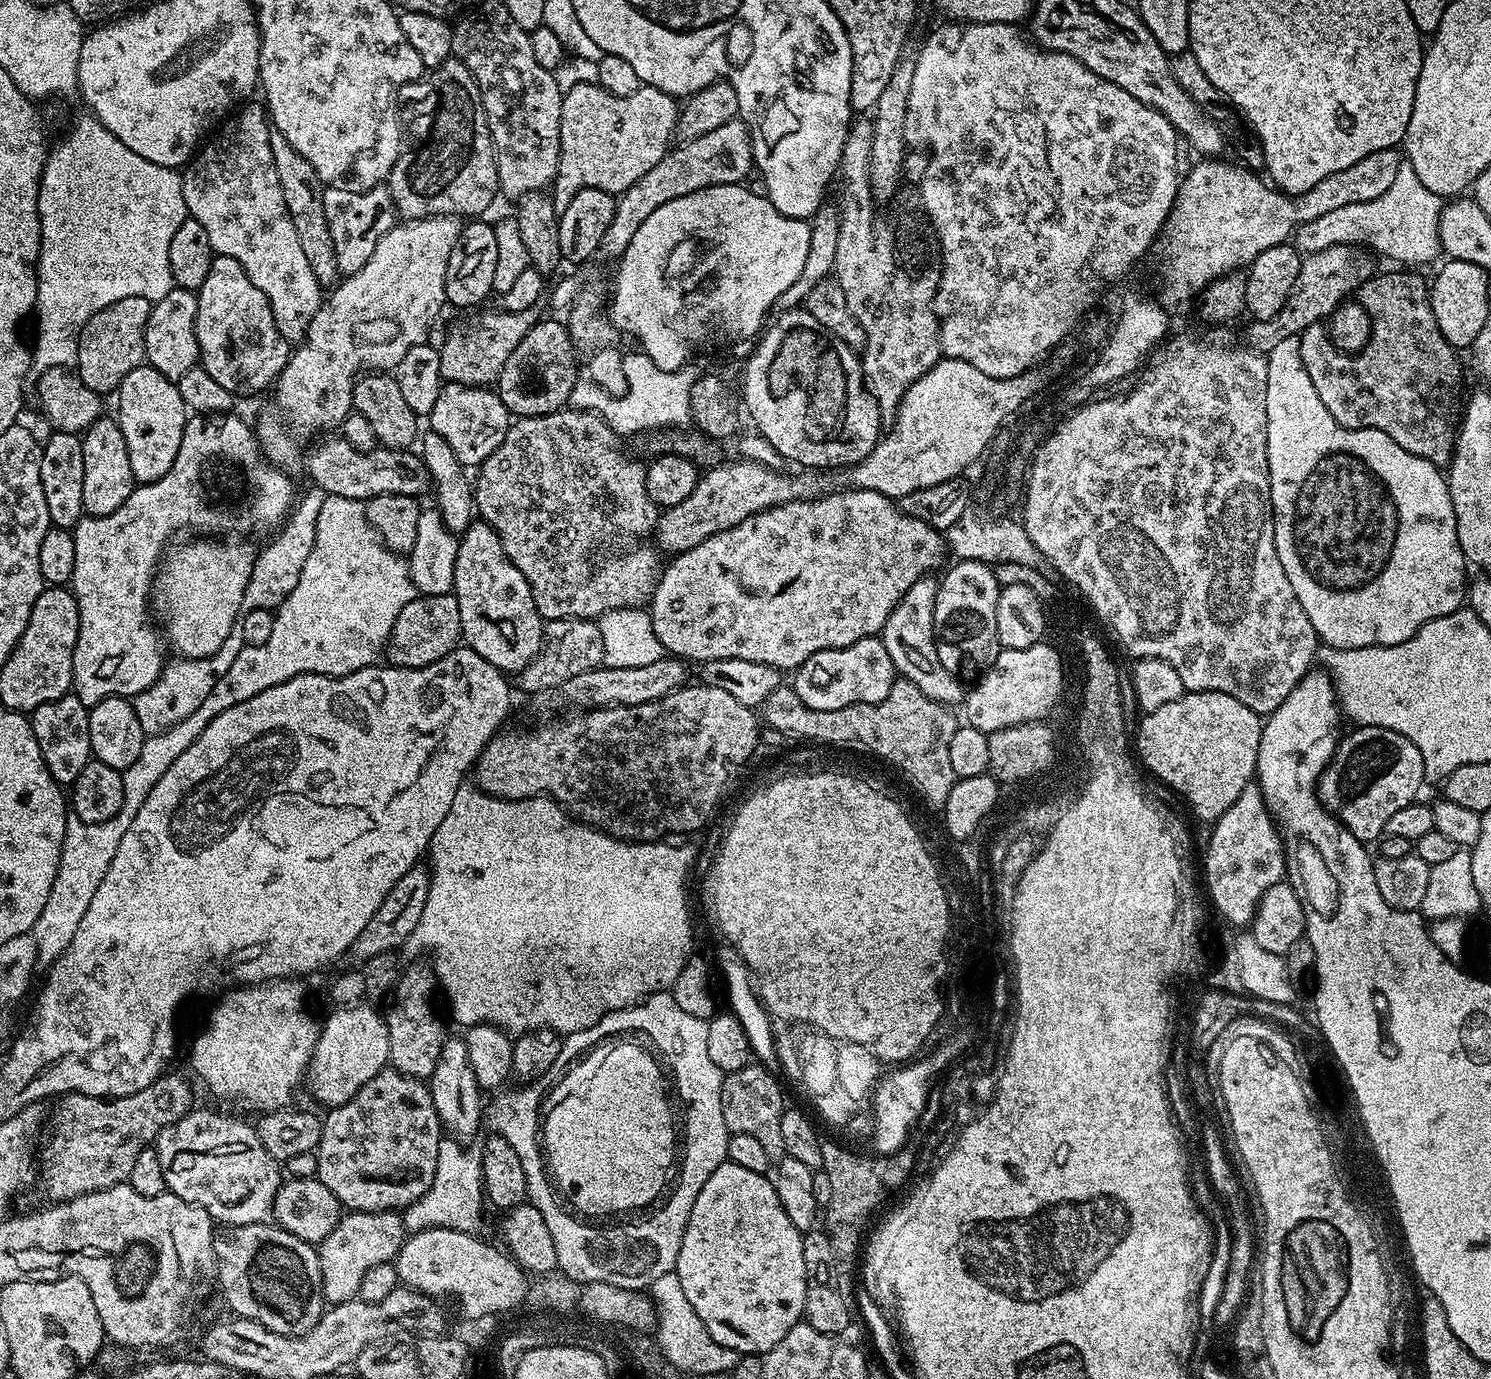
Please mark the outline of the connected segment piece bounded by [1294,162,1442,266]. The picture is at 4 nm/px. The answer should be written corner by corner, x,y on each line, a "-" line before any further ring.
1401,163
1398,175
1390,190
1382,194
1380,198
1374,198
1370,202
1354,202
1354,206
1341,206
1339,210
1330,210
1330,214
1322,214
1322,218
1314,218
1314,222
1301,224
1294,233
1294,247
1301,254
1311,254
1318,250
1326,250
1335,244
1353,244
1360,246
1365,240
1372,248
1377,248
1384,256
1397,260
1400,266
1420,266
1416,264
1428,264
1437,255
1441,255
1440,246
1440,210
1441,197
1431,193
1422,186
1411,165

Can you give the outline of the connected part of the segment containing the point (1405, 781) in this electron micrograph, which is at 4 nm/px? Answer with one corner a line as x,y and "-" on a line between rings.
1359,726
1351,729
1353,732
1343,737
1336,746
1336,753
1332,756
1330,765
1330,776
1336,784
1319,785
1318,791
1325,808
1332,813
1336,819
1340,820
1354,834
1354,838
1365,842
1379,841
1384,836
1386,822
1390,822
1390,817
1397,810
1402,810
1402,806
1410,806
1417,803
1420,787
1426,784
1424,779
1424,767
1422,766
1422,754
1418,754
1418,746
1410,742
1402,734
1394,730
1386,730
1378,726
1361,728

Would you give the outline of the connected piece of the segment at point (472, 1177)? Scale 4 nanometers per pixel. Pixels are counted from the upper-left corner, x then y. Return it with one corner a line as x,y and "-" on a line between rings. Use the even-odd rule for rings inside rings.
455,1139
440,1142
438,1170
427,1194
421,1200
403,1209
404,1227
409,1233
423,1228
457,1228
459,1232
472,1232
480,1224
480,1211
486,1208
484,1181
480,1179
480,1157
475,1151
463,1152

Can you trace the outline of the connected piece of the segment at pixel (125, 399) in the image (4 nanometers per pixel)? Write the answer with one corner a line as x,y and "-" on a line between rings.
145,362
122,378
119,396
118,423
122,438
126,438
126,454
130,454
130,470
136,484
158,482
158,478
162,478
162,474
174,466
174,458
178,458
178,446
182,446
182,434
190,415
182,402
182,394
176,381
166,378
166,374
154,370

